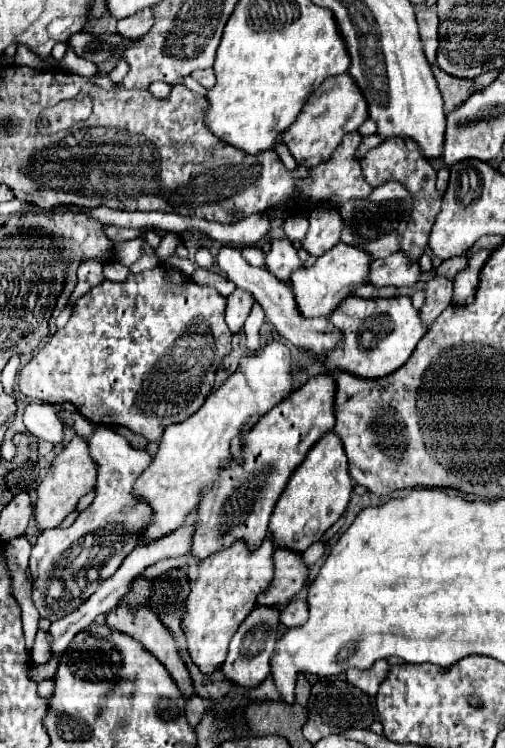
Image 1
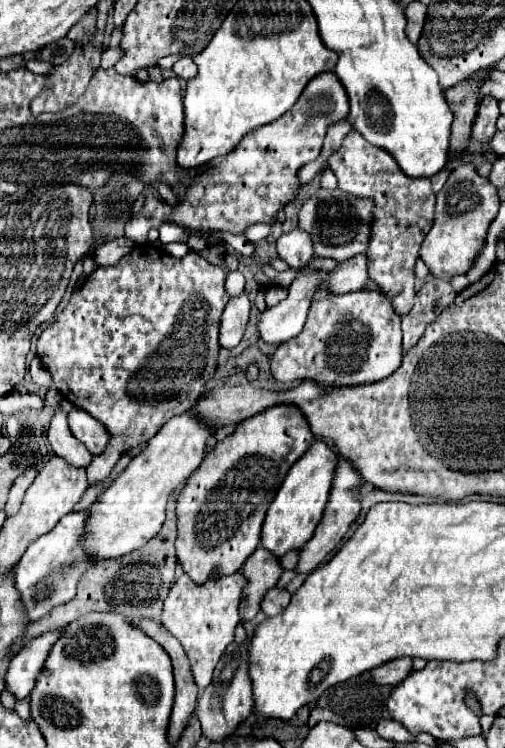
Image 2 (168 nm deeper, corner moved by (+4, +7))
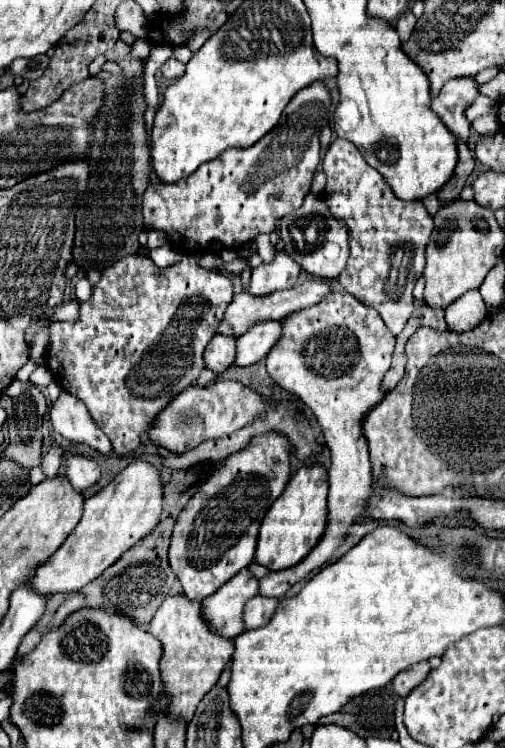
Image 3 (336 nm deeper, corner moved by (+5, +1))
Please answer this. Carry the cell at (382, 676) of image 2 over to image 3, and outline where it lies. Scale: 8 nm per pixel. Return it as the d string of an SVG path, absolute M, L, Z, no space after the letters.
M421 661L421 663L417 663L417 665L413 665L411 669L399 673L399 675L391 681L391 687L393 687L393 691L395 691L397 695L407 697L417 685L421 685L421 683L425 681L425 677L429 675L429 671L431 671L429 661Z

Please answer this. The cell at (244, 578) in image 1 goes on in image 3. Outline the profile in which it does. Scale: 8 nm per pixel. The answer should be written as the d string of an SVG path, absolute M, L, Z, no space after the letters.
M185 595L165 597L161 607L157 609L151 629L153 635L163 645L163 655L159 663L163 691L153 705L153 713L167 713L171 717L181 717L185 723L193 719L197 703L203 699L207 691L217 683L221 671L227 667L233 655L233 643L225 637L213 633L207 623L201 619L201 603L189 601Z

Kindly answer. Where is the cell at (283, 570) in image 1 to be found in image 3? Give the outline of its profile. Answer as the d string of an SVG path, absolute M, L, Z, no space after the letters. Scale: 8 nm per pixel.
M247 569L239 571L225 587L217 589L215 595L201 601L201 617L205 617L219 635L235 639L243 631L243 605L259 595L257 587L259 581Z

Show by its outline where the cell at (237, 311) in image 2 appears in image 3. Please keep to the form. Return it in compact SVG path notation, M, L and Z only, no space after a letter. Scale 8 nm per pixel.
M215 335L209 345L205 347L205 369L211 369L215 373L223 373L233 363L233 351L235 351L235 337Z

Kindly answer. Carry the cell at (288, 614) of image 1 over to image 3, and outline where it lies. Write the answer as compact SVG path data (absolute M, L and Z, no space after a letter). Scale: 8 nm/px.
M261 595L249 599L249 603L245 603L245 611L243 611L245 629L257 629L257 627L263 627L265 623L269 623L275 607L277 607L277 599L269 599L269 597L261 597Z

